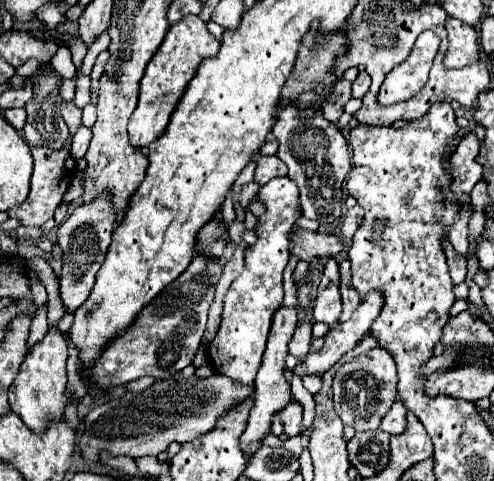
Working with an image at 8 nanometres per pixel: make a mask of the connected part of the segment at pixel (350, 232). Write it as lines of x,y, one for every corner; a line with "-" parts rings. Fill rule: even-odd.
358,205
348,211
348,215
344,219
344,225
342,225
342,241
344,241
346,247
352,243
352,237
356,233
362,217
364,217
364,213
362,213
362,207
358,207

